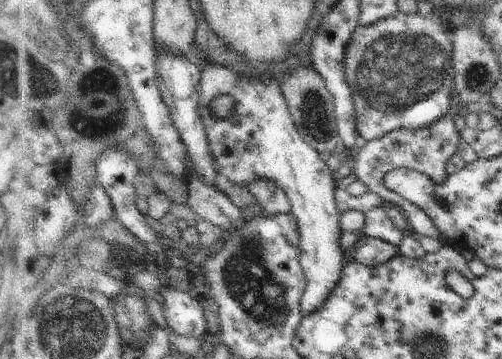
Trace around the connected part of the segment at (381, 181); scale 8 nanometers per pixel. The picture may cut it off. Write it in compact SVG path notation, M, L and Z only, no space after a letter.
M449 115L441 119L431 127L425 127L421 130L396 130L394 133L383 137L383 139L371 142L361 142L358 151L355 154L355 167L352 173L355 173L357 180L365 183L369 188L369 192L381 195L388 203L393 203L399 208L403 208L410 220L412 232L418 236L433 236L445 241L451 242L451 239L445 235L445 231L441 231L441 227L437 227L437 223L429 217L429 213L407 200L403 195L391 191L385 183L387 175L397 168L413 169L426 175L429 175L436 183L443 183L448 178L446 166L450 159L458 154L462 138L455 117Z

